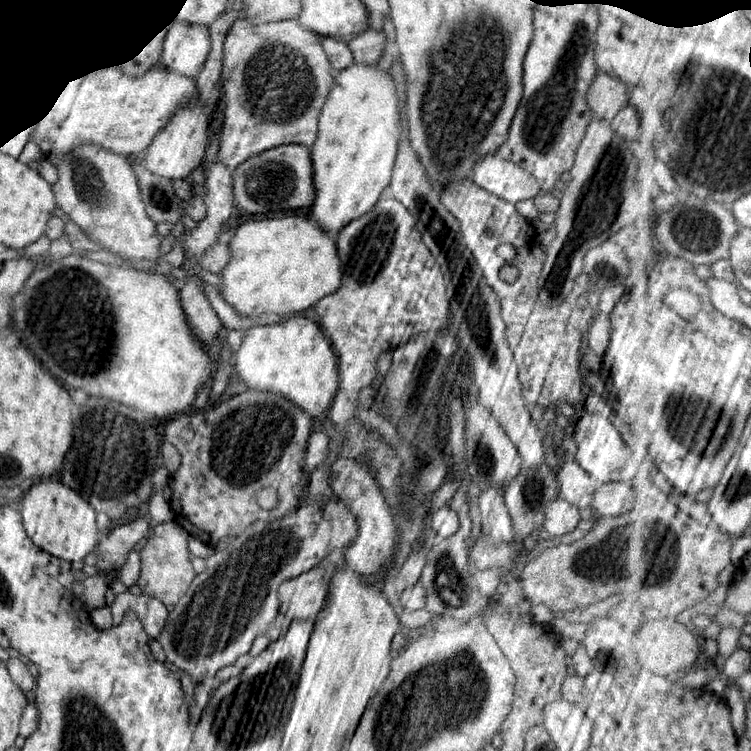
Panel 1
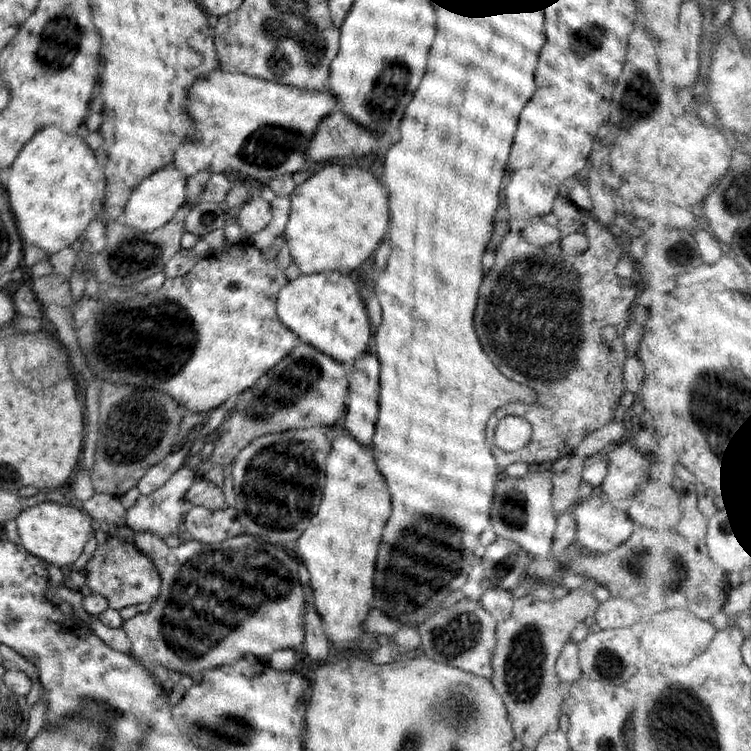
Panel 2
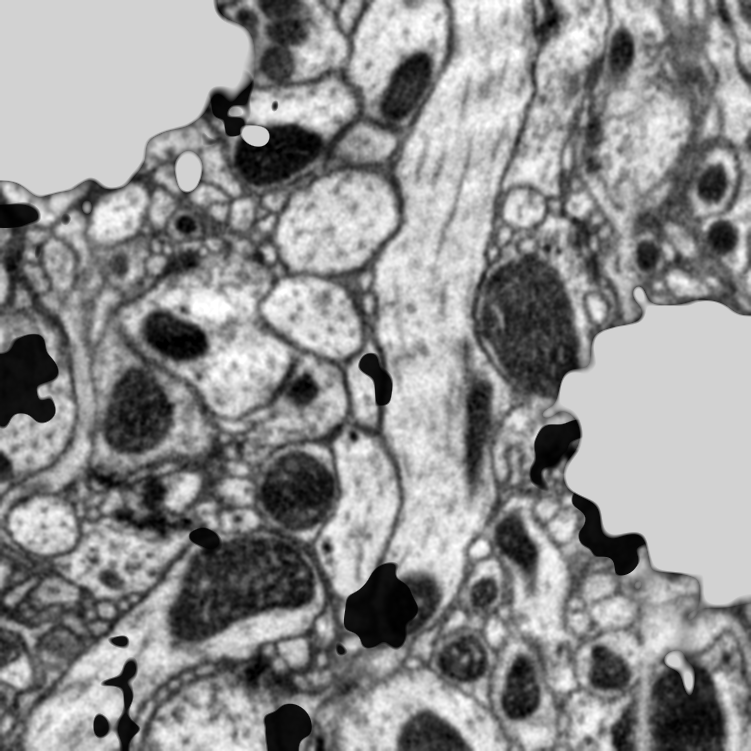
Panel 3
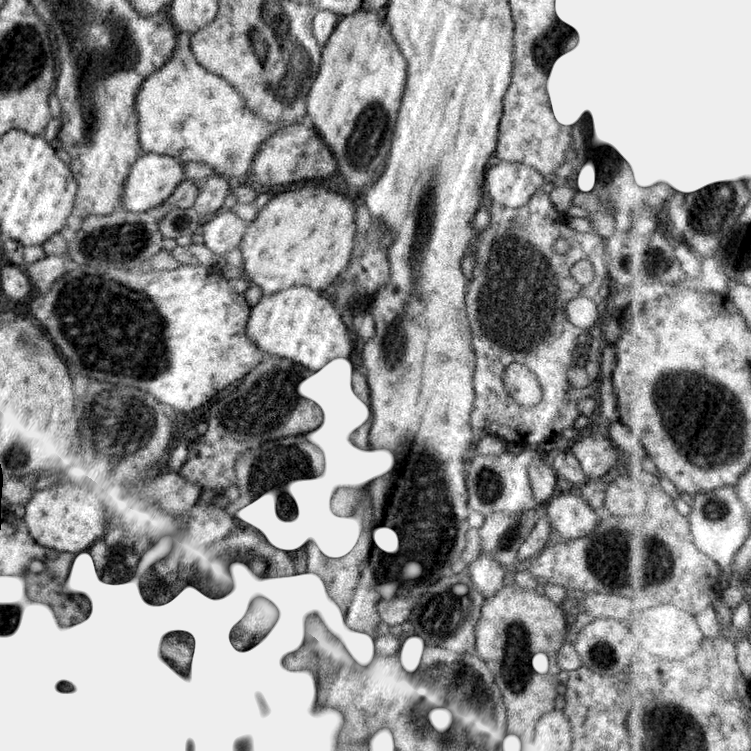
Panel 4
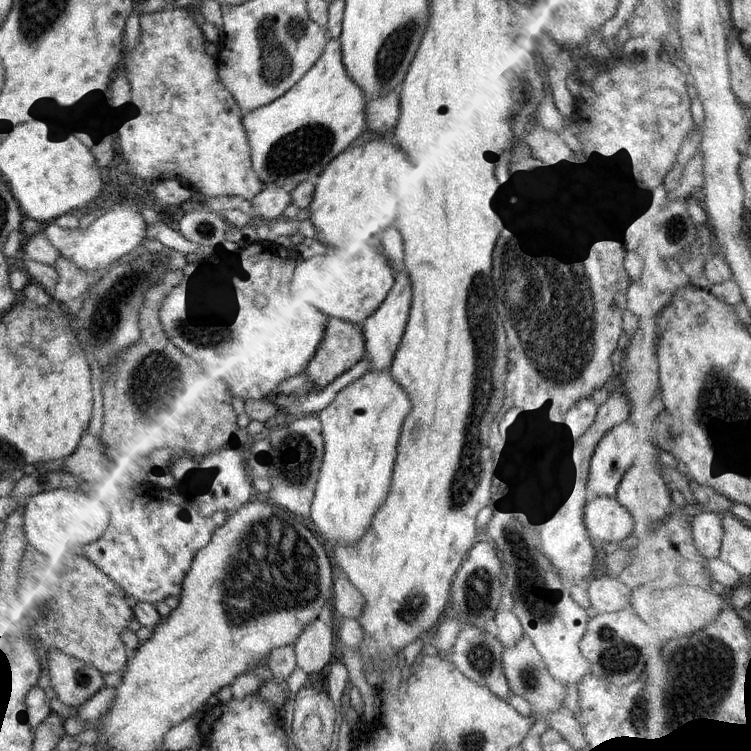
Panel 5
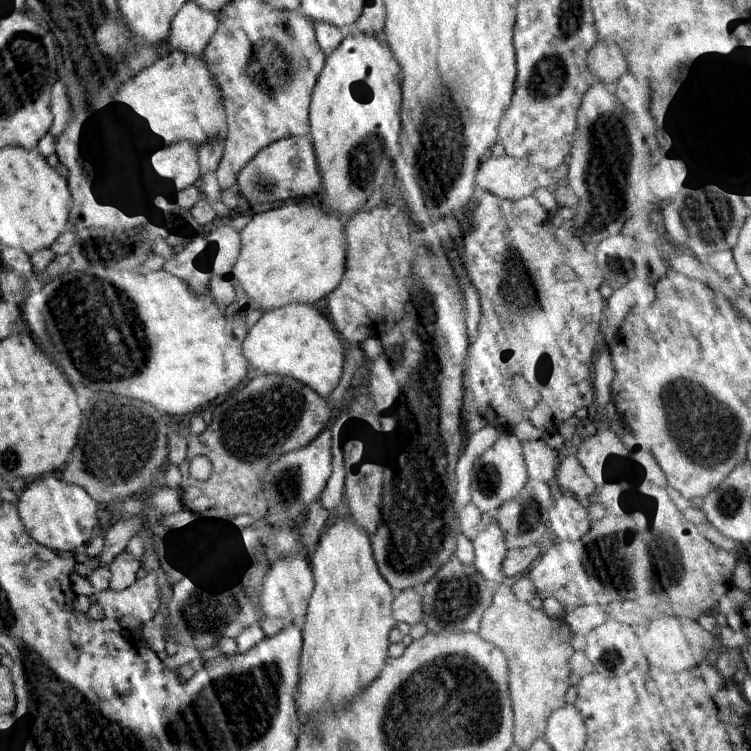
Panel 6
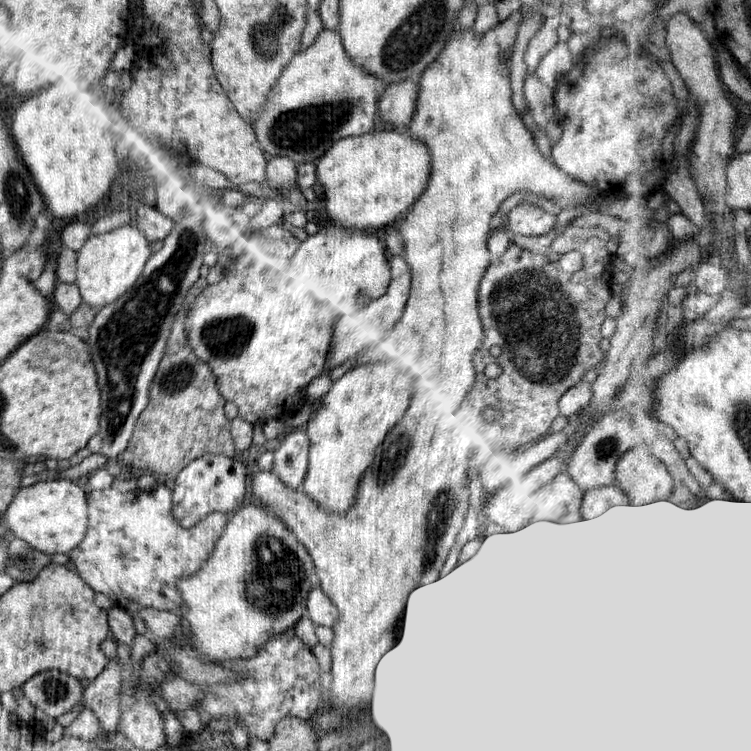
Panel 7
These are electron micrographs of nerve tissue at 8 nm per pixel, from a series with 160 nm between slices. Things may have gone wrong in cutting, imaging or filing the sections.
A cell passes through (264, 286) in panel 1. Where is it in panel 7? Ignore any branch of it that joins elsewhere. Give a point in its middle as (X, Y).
(366, 180)

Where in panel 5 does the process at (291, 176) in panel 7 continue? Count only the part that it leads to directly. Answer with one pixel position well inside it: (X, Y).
(270, 204)

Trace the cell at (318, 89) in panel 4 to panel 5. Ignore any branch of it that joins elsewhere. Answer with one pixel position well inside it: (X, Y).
(384, 20)

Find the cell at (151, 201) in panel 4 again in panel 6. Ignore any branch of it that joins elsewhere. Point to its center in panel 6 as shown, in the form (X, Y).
(169, 171)

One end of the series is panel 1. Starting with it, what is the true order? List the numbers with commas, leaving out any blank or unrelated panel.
1, 6, 4, 2, 3, 5, 7

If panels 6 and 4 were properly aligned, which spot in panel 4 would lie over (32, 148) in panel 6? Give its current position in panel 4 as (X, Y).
(27, 145)

